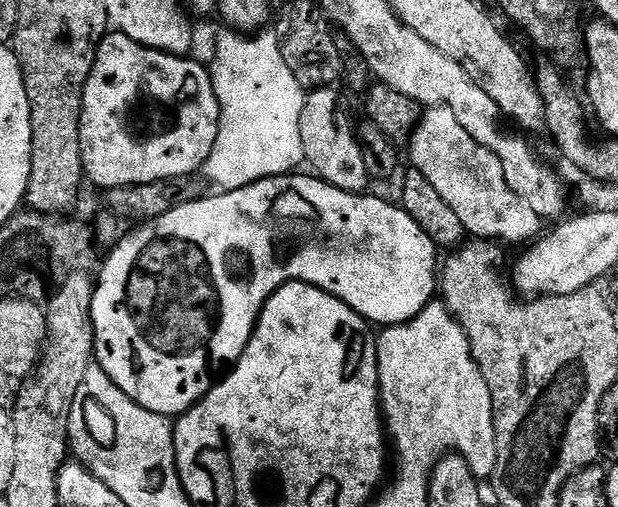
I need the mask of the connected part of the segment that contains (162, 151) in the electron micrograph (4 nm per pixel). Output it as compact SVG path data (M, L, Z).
M111 31L102 37L102 43L98 45L98 53L94 55L92 74L84 86L82 117L80 118L80 150L82 151L82 170L85 179L89 183L91 180L96 187L102 188L101 190L109 190L147 184L164 178L195 175L205 165L208 154L212 154L212 146L216 146L221 117L222 107L218 105L218 99L214 93L214 84L210 80L210 74L205 63L203 65L197 64L194 58L169 56L167 52L161 52L155 48L145 48L143 44L132 42L132 38L128 38L124 33Z

